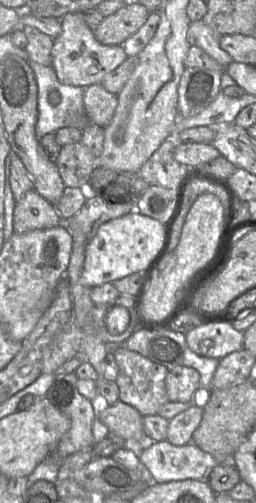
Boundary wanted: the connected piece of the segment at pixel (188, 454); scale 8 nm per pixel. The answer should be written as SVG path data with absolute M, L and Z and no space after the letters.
M167 440L149 441L140 455L143 469L152 482L163 483L186 479L206 479L211 467L217 463L194 443L175 446Z

